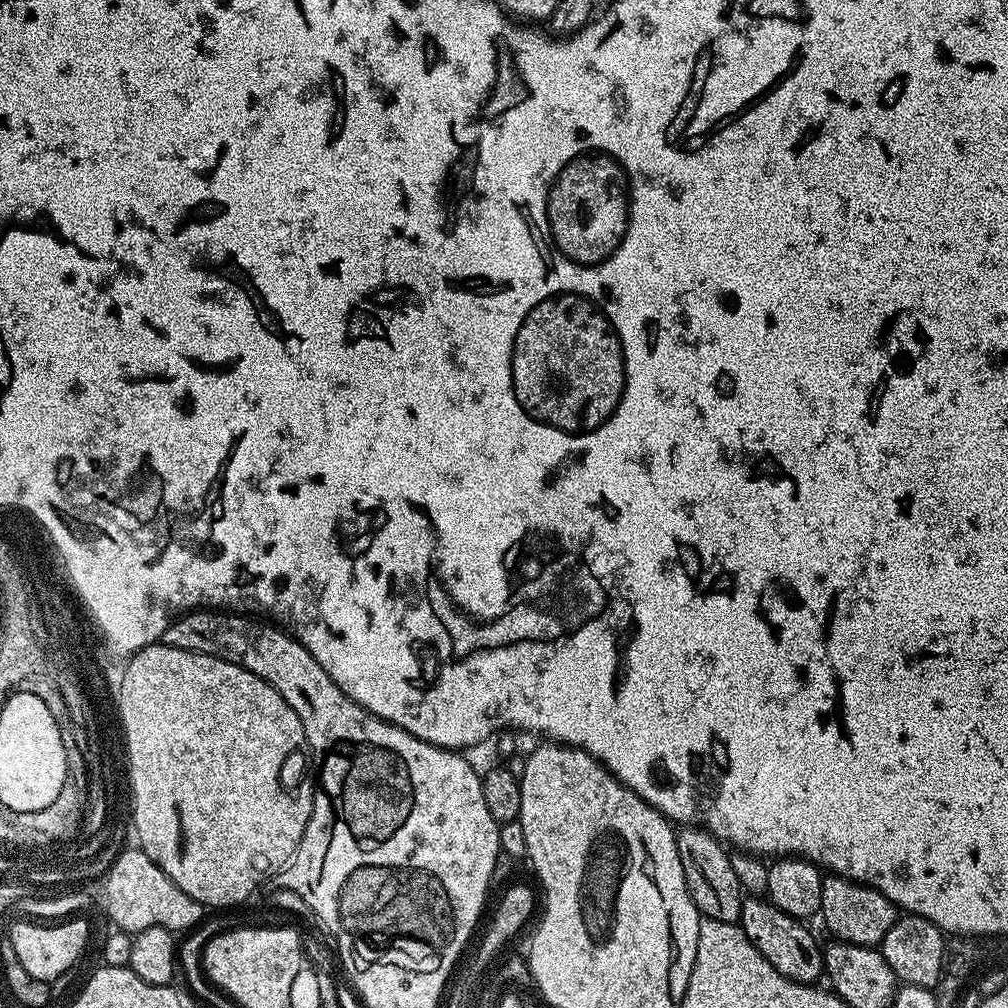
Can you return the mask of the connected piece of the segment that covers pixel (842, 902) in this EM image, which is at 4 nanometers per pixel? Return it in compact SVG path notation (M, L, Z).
M828 874L824 876L822 886L822 902L820 903L819 919L824 919L824 924L833 932L837 941L845 944L857 944L863 948L876 948L884 941L890 926L898 918L898 909L876 888L871 888L865 884L856 884L853 880L848 880L845 876Z

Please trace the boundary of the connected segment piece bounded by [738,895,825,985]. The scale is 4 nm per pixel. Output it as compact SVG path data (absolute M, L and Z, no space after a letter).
M749 895L741 906L741 916L738 921L740 929L750 938L750 942L786 978L799 984L815 985L819 976L825 975L824 953L821 945L816 945L812 932L807 928L807 923L801 922L797 917L778 910L772 901L767 898Z

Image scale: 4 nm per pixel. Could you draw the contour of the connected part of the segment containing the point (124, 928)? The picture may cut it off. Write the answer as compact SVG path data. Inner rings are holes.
M136 846L125 847L117 856L112 877L108 880L108 896L110 912L106 915L107 919L113 920L119 931L129 934L150 930L150 926L162 926L174 934L181 934L206 915L204 905L190 898L190 894L178 890L167 874Z

